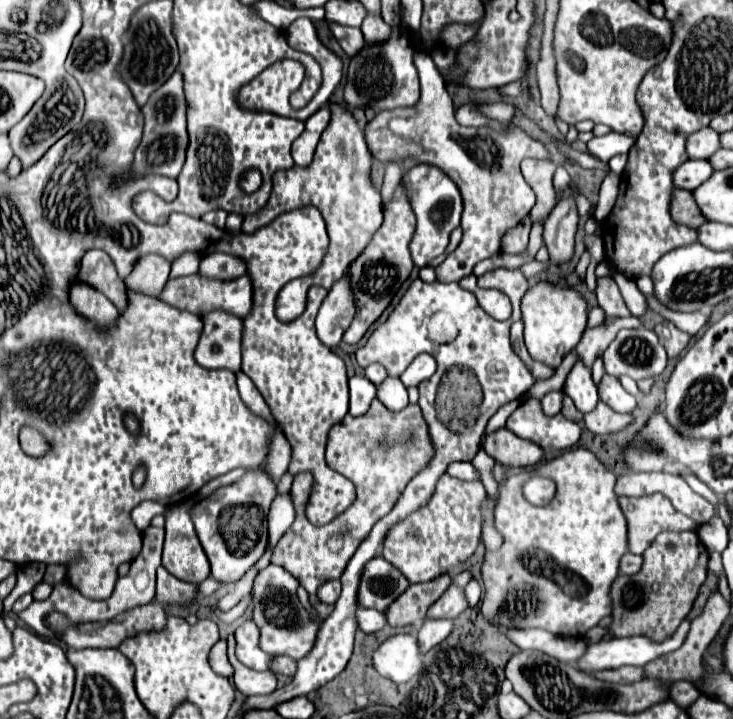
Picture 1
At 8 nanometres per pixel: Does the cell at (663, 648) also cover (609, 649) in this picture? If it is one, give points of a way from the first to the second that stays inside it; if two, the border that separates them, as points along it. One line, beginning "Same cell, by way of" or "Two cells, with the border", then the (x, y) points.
Same cell, by way of (636, 651)

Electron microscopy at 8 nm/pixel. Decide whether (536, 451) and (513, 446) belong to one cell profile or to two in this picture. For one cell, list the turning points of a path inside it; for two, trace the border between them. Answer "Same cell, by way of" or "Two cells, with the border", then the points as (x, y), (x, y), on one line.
Same cell, by way of (525, 451)

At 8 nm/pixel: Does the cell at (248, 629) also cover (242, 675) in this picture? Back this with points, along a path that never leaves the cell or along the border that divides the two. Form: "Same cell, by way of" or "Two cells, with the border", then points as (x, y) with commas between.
Two cells, with the border (234, 636), (236, 641), (235, 655), (244, 666), (257, 671), (272, 671)

